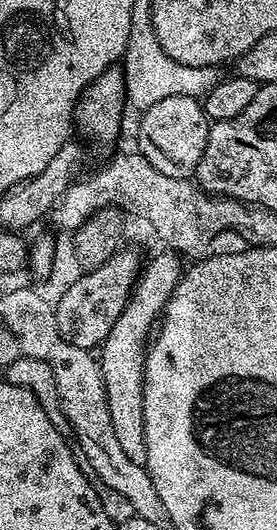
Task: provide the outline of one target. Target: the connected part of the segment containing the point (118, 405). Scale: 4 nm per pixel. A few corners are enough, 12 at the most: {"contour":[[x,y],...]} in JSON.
{"contour":[[168,249],[144,264],[99,351],[115,437],[147,461],[145,338],[183,274]]}

